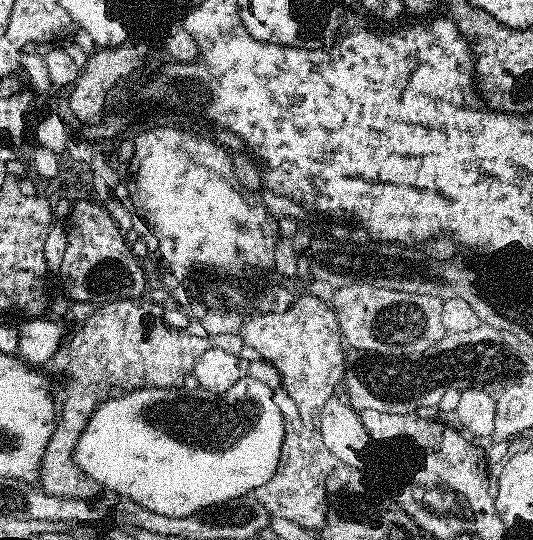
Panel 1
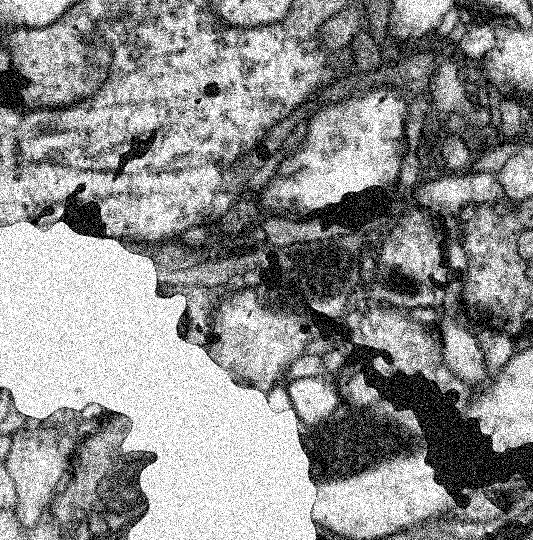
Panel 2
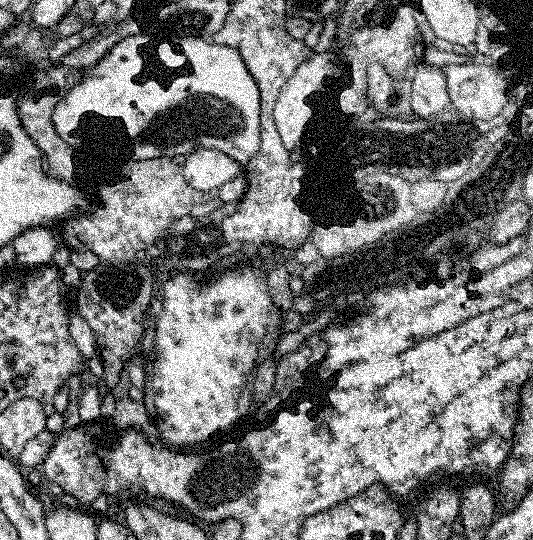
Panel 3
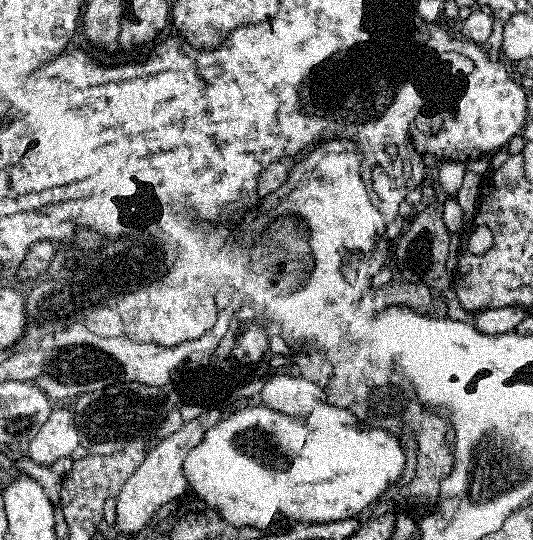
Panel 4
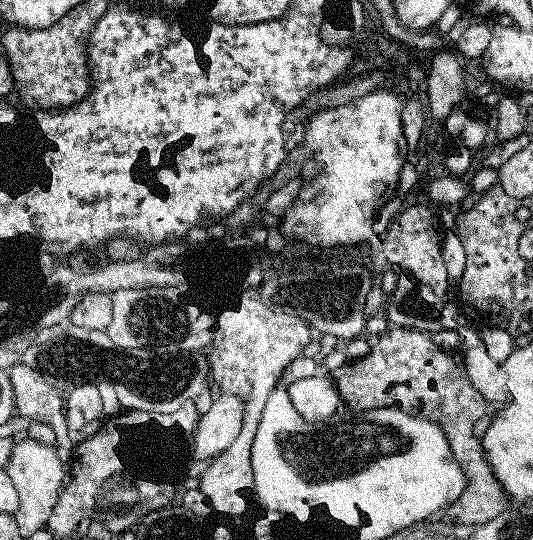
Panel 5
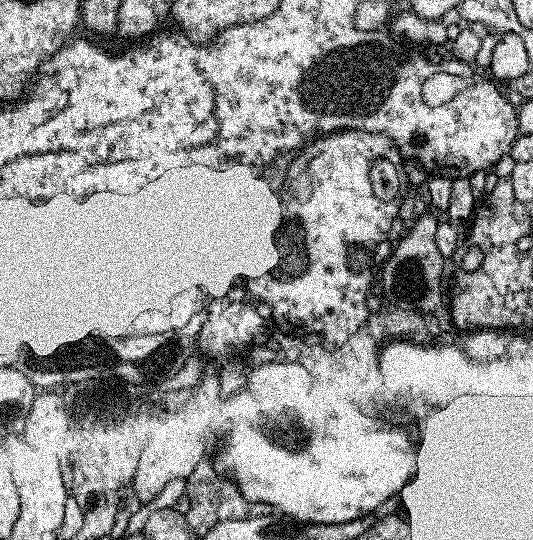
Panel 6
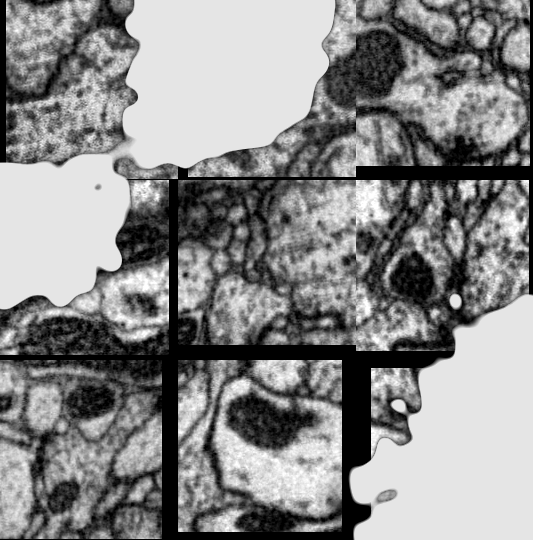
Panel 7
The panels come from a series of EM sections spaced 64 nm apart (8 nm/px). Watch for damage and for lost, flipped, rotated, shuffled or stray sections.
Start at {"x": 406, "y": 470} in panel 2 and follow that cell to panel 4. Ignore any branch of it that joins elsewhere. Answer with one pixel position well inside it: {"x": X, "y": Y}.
{"x": 259, "y": 469}

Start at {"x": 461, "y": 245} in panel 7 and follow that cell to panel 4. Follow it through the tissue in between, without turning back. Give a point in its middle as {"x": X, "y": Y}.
{"x": 453, "y": 216}

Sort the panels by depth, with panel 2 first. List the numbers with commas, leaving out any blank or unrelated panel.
2, 5, 1, 3, 7, 6, 4

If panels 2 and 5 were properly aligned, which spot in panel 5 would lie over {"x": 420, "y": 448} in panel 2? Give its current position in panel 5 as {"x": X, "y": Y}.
{"x": 422, "y": 449}

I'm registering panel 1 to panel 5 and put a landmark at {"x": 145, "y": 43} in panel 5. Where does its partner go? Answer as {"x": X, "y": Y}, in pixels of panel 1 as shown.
{"x": 412, "y": 46}

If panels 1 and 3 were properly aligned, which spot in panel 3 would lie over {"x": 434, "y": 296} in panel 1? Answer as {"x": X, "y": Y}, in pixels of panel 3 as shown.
{"x": 414, "y": 220}

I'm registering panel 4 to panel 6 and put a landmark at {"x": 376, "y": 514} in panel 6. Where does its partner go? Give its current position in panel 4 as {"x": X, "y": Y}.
{"x": 374, "y": 513}

